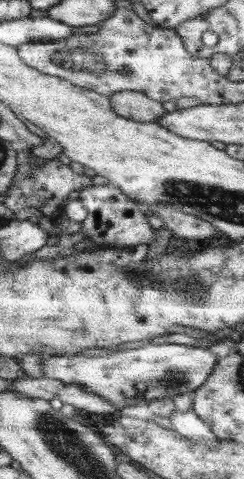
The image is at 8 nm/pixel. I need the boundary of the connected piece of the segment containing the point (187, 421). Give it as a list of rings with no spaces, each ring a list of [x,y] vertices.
[[[175,410],[169,415],[171,429],[177,431],[181,436],[197,443],[217,445],[217,438],[211,427],[195,411]]]

